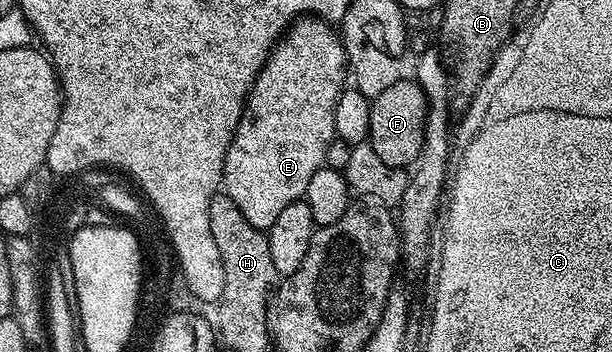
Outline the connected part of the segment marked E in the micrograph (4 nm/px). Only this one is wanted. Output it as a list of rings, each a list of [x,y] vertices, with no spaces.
[[[302,16],[281,35],[245,99],[245,111],[227,148],[221,177],[223,192],[235,200],[247,224],[268,232],[287,204],[304,199],[311,176],[315,176],[315,172],[325,165],[327,148],[333,143],[335,104],[346,82],[345,44],[330,23]]]

